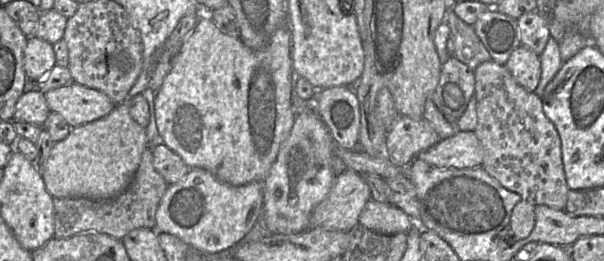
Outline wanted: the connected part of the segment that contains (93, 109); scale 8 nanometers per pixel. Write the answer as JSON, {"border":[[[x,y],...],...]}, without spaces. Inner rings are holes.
{"border":[[[75,82],[44,95],[50,112],[61,115],[71,129],[106,116],[117,105],[103,92]]]}

